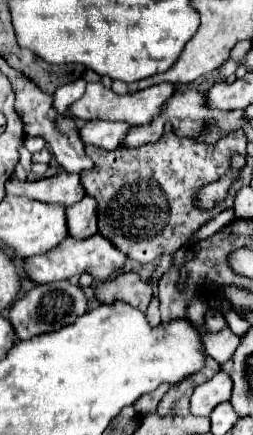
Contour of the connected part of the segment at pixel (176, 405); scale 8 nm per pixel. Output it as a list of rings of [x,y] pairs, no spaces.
[[[208,357],[208,369],[204,369],[204,373],[198,373],[198,377],[188,377],[188,381],[182,381],[180,385],[176,385],[176,389],[168,389],[166,397],[158,405],[158,415],[160,417],[168,417],[172,413],[188,415],[190,413],[190,397],[192,397],[194,387],[206,383],[218,371],[220,371],[220,365]]]

